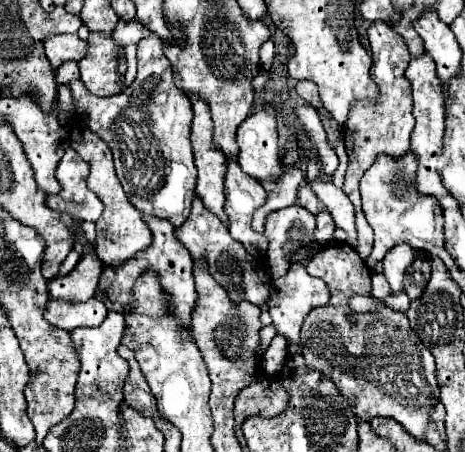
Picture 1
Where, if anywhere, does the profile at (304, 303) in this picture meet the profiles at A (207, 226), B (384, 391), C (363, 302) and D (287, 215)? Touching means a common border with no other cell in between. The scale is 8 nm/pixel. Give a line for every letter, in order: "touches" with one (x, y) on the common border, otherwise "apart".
A: touches (270, 290)
B: touches (315, 306)
C: apart
D: touches (282, 275)

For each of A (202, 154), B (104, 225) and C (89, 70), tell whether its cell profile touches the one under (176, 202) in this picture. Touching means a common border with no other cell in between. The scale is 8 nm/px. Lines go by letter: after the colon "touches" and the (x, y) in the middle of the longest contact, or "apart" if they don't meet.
A: touches (191, 144)
B: touches (113, 164)
C: touches (98, 96)

